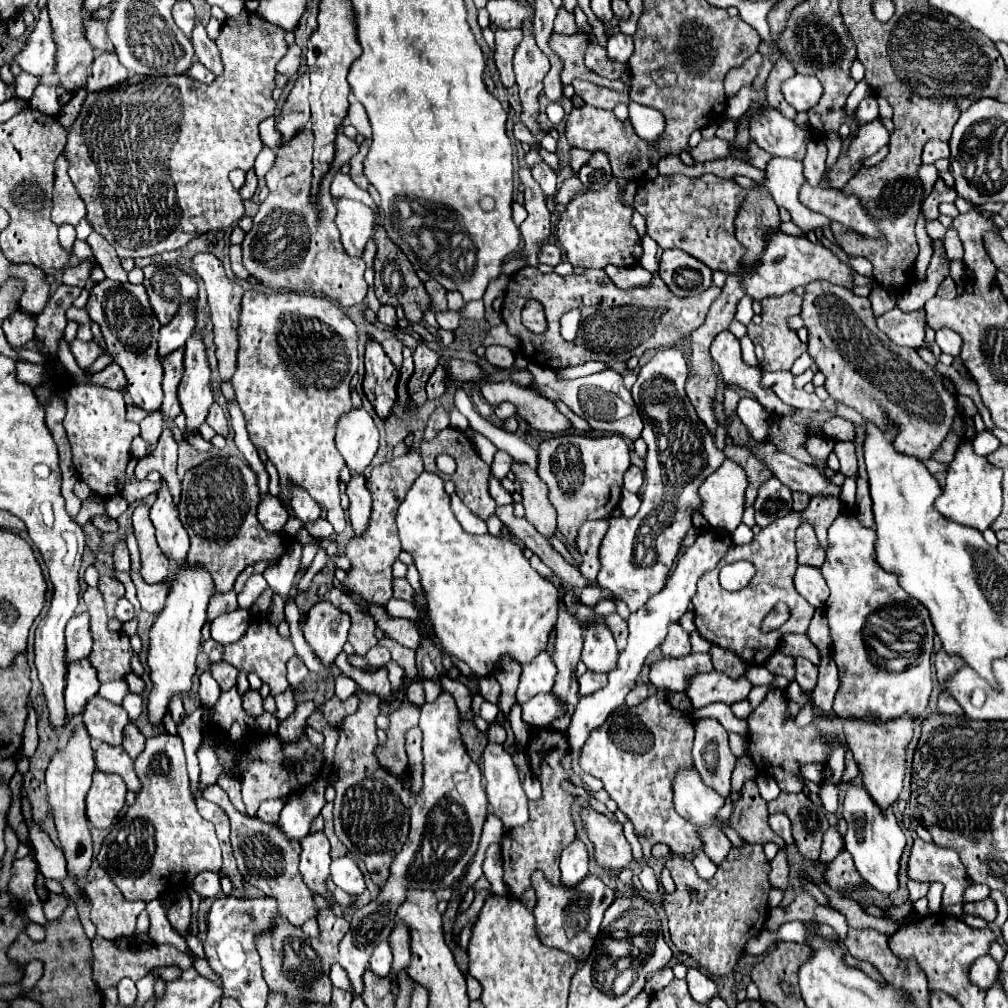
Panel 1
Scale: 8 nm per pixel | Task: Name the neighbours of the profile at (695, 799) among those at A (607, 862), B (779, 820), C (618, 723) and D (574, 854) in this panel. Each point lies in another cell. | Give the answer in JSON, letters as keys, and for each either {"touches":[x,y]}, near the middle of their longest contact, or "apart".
{"A":"apart","B":"apart","C":{"touches":[673,798]},"D":"apart"}

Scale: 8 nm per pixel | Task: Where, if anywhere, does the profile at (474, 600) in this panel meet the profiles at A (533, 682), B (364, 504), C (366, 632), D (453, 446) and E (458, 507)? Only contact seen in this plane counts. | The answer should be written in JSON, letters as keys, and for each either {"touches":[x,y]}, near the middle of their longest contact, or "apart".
{"A":{"touches":[534,658]},"B":"apart","C":"apart","D":{"touches":[435,473]},"E":{"touches":[460,522]}}

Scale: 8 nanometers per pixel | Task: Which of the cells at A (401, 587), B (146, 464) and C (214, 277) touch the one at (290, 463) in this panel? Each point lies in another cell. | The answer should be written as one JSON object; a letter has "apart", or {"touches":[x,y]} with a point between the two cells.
{"A":"apart","B":"apart","C":{"touches":[238,336]}}

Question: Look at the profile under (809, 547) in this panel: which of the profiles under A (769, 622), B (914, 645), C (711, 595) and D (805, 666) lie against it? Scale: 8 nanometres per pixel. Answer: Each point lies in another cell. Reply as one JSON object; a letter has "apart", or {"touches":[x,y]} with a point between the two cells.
{"A":"apart","B":{"touches":[825,558]},"C":{"touches":[797,557]},"D":"apart"}

